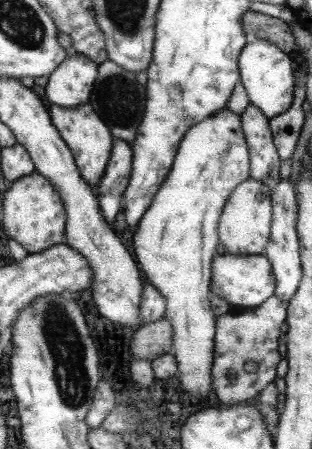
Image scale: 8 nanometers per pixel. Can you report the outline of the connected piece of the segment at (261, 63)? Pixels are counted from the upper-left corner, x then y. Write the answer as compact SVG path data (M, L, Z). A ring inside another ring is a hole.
M251 38L240 56L240 73L243 74L241 85L250 103L263 110L270 119L290 109L294 91L294 67L292 59L274 42Z

